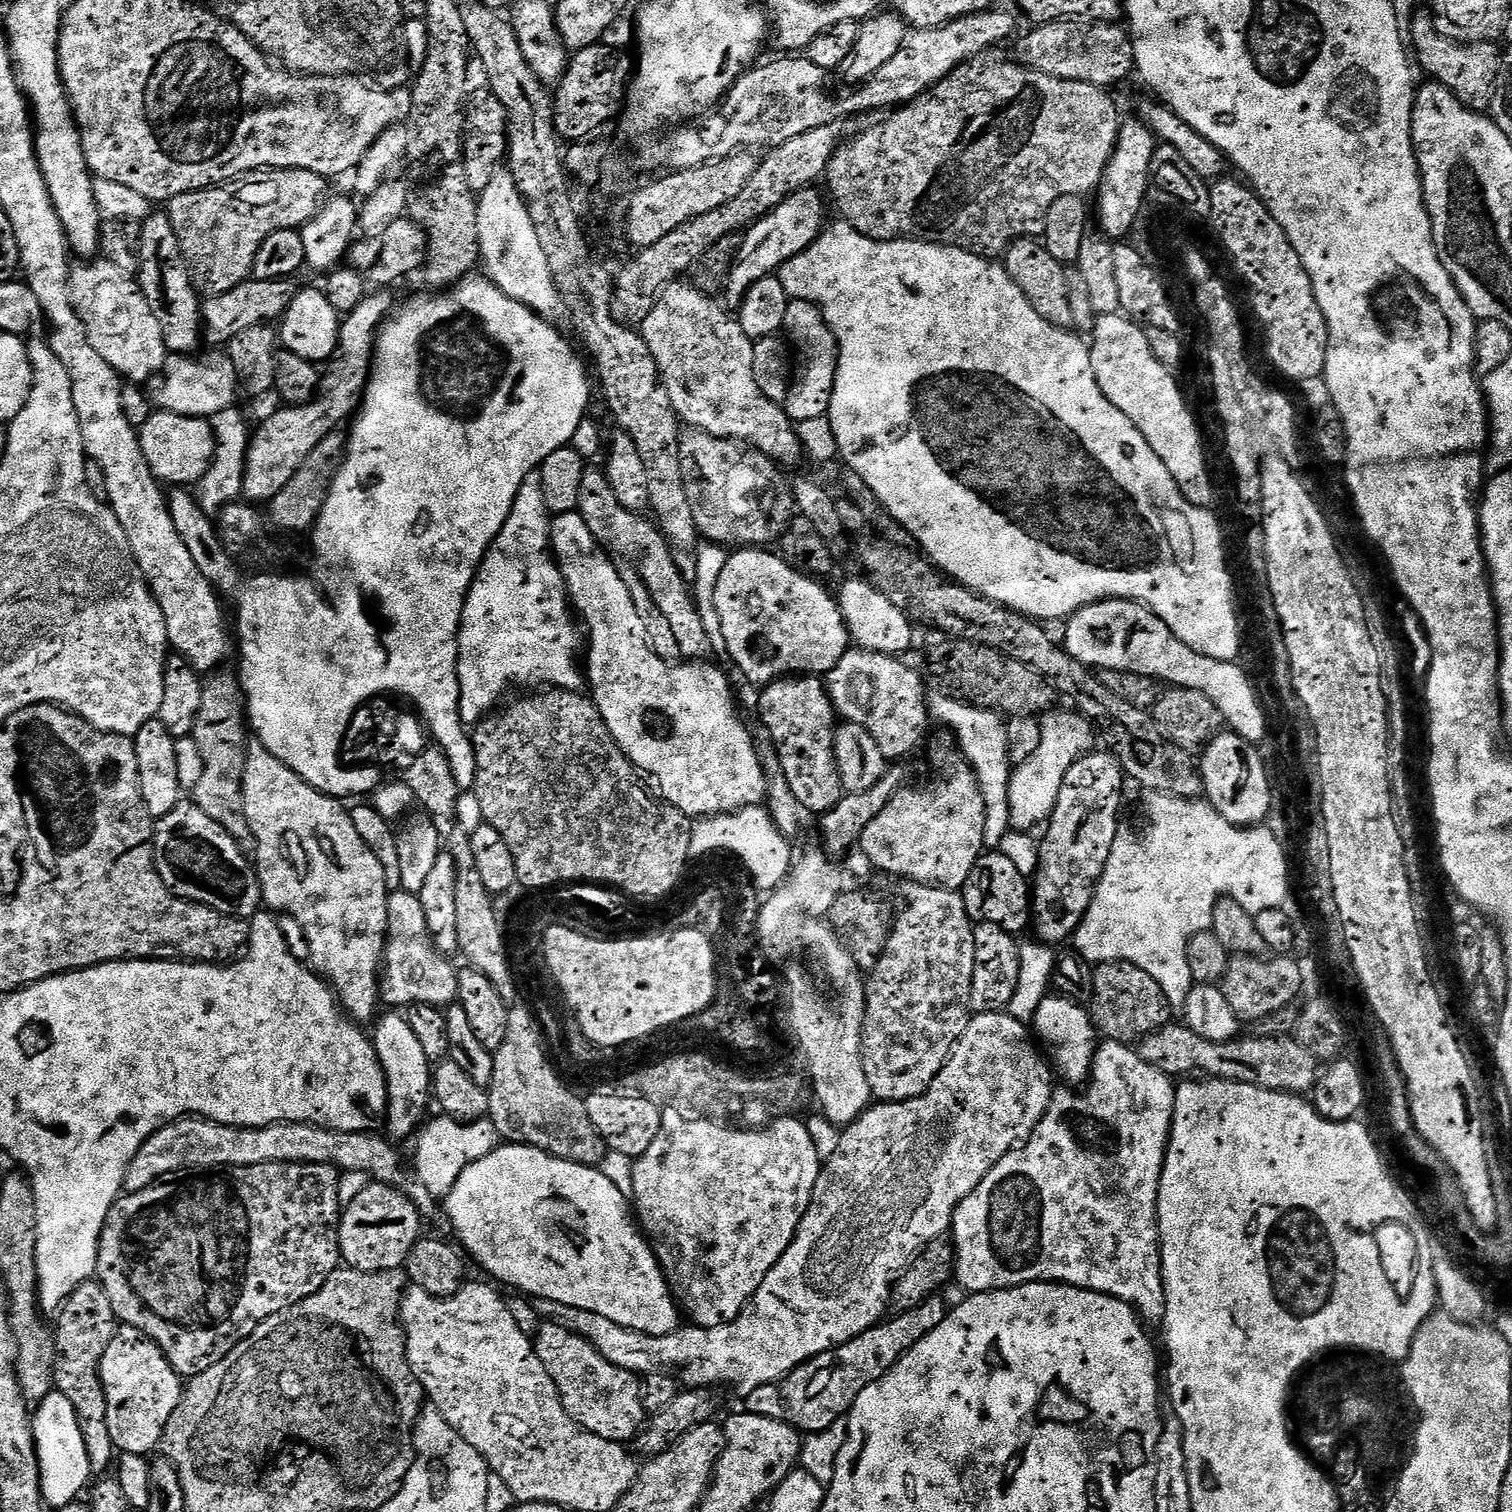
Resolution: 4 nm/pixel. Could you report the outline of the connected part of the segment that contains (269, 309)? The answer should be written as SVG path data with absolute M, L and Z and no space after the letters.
M290 276L273 280L249 278L234 286L234 290L209 295L209 300L205 299L202 304L202 332L207 343L209 340L212 344L226 346L236 335L250 327L271 325L279 321L297 294L302 291L301 285L296 285L296 282Z

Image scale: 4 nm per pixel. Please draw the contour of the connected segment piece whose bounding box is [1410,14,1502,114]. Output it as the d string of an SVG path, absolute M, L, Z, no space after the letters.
M1425 14L1425 16L1417 15L1411 21L1412 40L1416 43L1416 54L1414 56L1420 59L1420 64L1429 72L1433 81L1445 84L1452 93L1455 94L1468 108L1473 108L1475 112L1481 114L1487 113L1492 106L1492 99L1496 93L1496 83L1498 82L1498 74L1500 73L1500 58L1502 48L1499 43L1489 42L1486 44L1460 44L1457 40L1446 38L1440 31L1436 29L1433 17Z

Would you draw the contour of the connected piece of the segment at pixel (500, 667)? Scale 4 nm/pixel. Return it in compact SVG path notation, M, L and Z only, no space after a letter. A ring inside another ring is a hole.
M539 471L531 472L522 482L518 498L514 498L510 518L506 518L506 526L502 526L498 538L494 538L488 547L472 589L464 600L464 613L460 619L458 676L460 712L465 721L476 722L491 713L491 708L507 694L508 684L512 688L524 688L520 690L540 690L545 686L552 690L580 690L585 687L586 676L581 660L582 632L570 603L564 576L550 551L551 543L552 520L544 507L540 474Z

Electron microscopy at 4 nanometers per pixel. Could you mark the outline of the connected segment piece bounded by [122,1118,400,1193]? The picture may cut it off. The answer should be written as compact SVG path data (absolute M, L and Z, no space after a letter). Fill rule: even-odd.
M185 1118L158 1129L138 1150L138 1154L134 1154L124 1174L122 1188L125 1193L137 1192L146 1190L152 1184L173 1174L184 1174L189 1170L232 1169L258 1166L260 1163L334 1164L344 1172L365 1172L377 1181L395 1185L400 1176L400 1156L391 1148L392 1144L387 1139L384 1140L379 1140L376 1134L334 1132L330 1128L315 1128L313 1124L271 1124L268 1128L235 1128L203 1118Z

